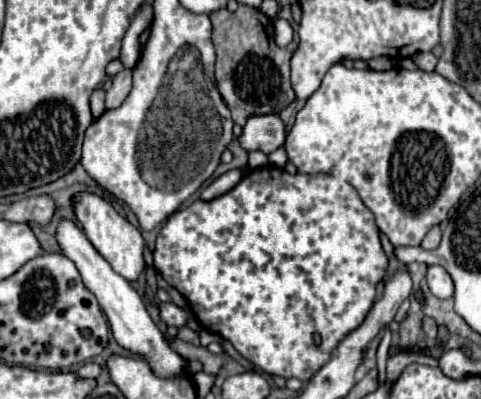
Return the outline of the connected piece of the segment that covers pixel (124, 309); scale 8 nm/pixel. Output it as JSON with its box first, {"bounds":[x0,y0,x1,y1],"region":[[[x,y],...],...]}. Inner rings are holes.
{"bounds":[56,221,190,379],"region":[[[60,221],[58,225],[58,233],[56,233],[56,241],[62,249],[62,253],[74,261],[74,265],[78,267],[84,285],[94,293],[94,297],[98,299],[98,305],[102,307],[102,311],[108,317],[110,329],[114,339],[118,341],[118,345],[122,345],[124,349],[128,349],[134,355],[140,355],[146,359],[146,363],[150,363],[150,369],[154,371],[154,375],[162,375],[162,379],[170,377],[170,375],[182,375],[182,371],[190,373],[188,363],[168,345],[164,333],[156,327],[156,323],[152,321],[152,317],[148,315],[142,297],[138,295],[138,291],[130,285],[130,281],[122,279],[108,263],[106,259],[102,259],[102,255],[94,249],[94,245],[86,239],[86,235],[72,223],[72,221]]]}

